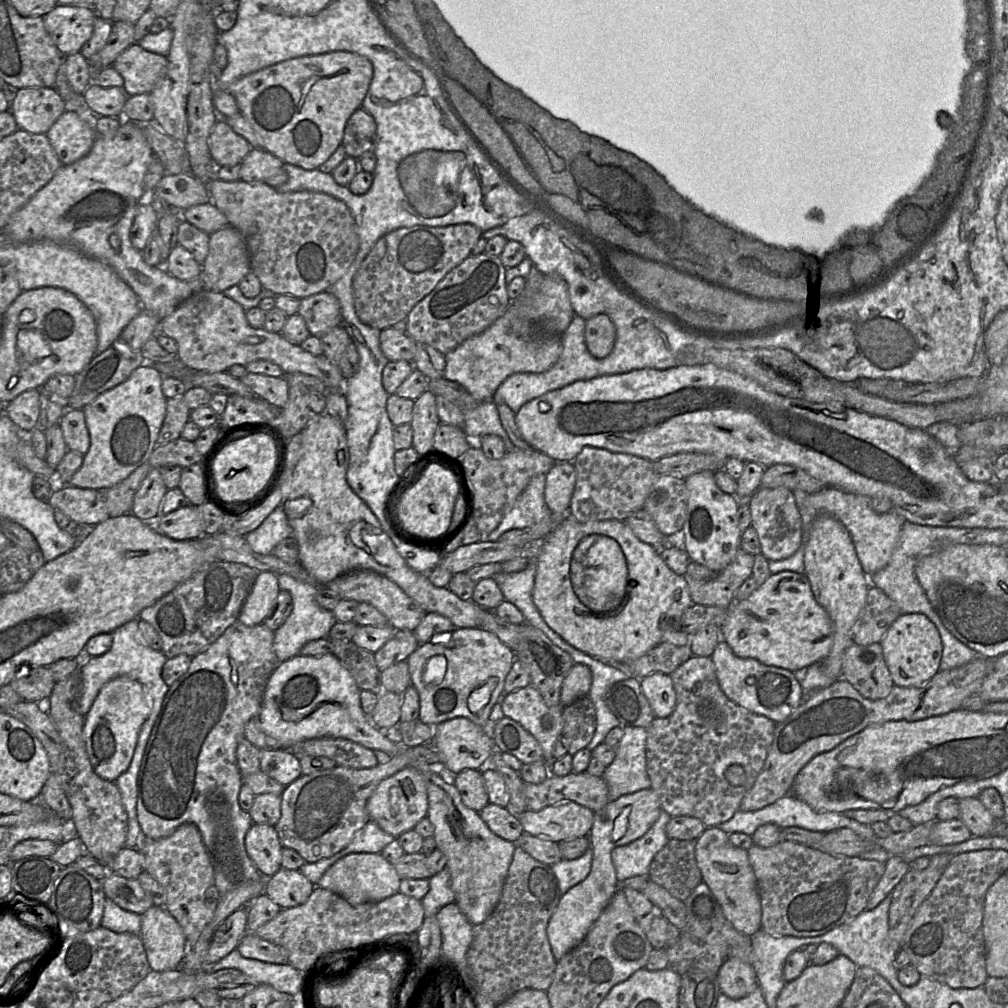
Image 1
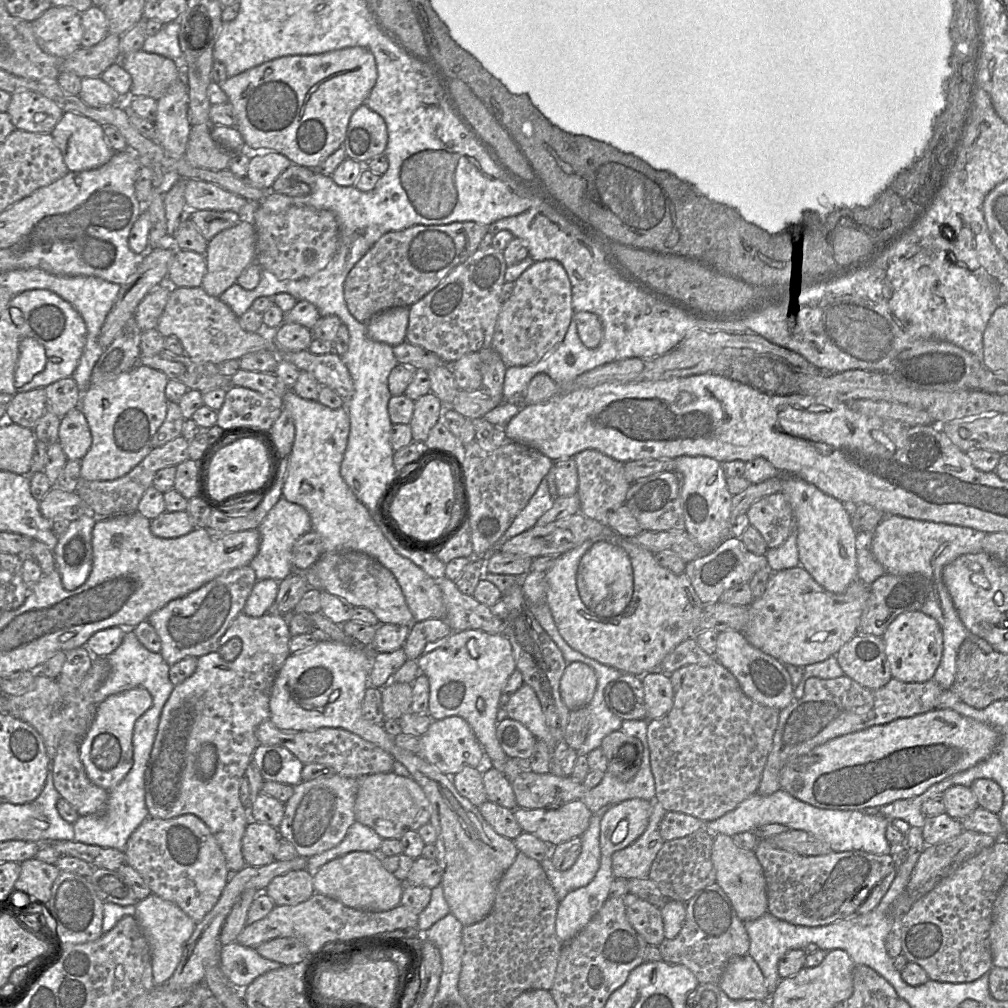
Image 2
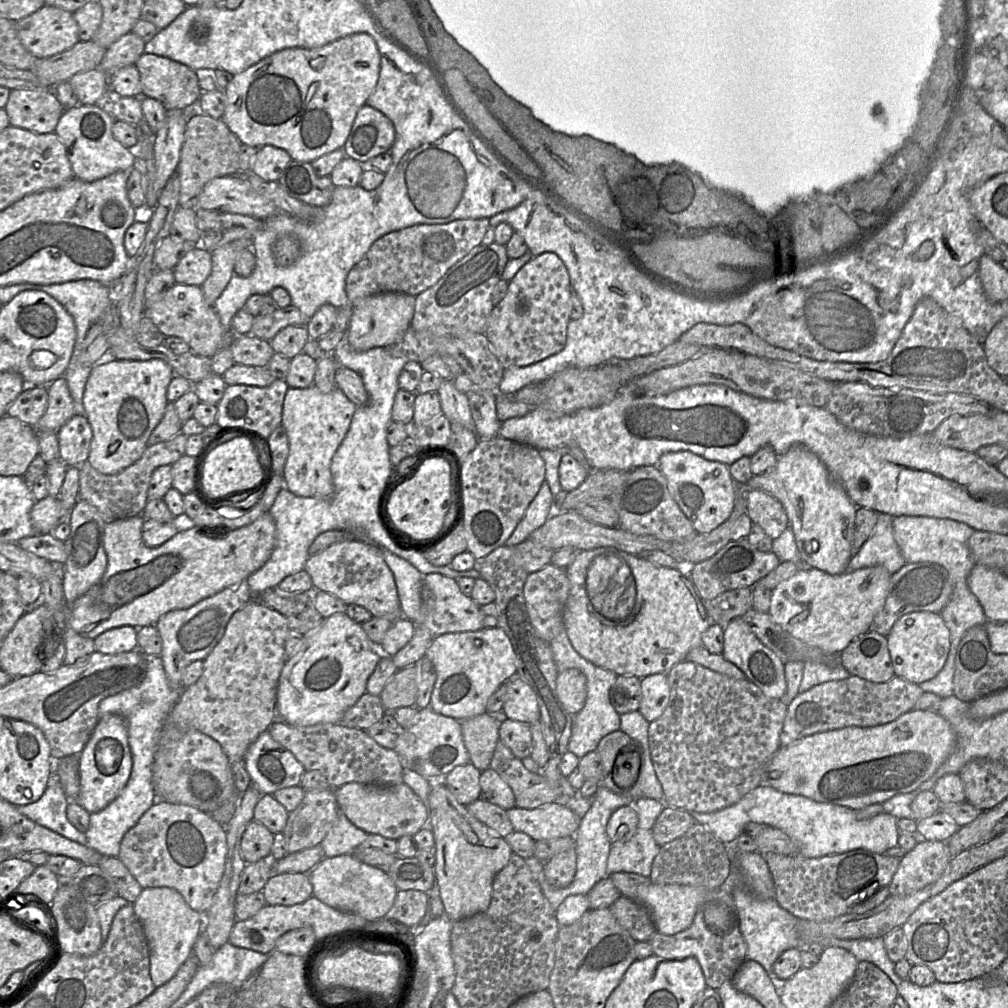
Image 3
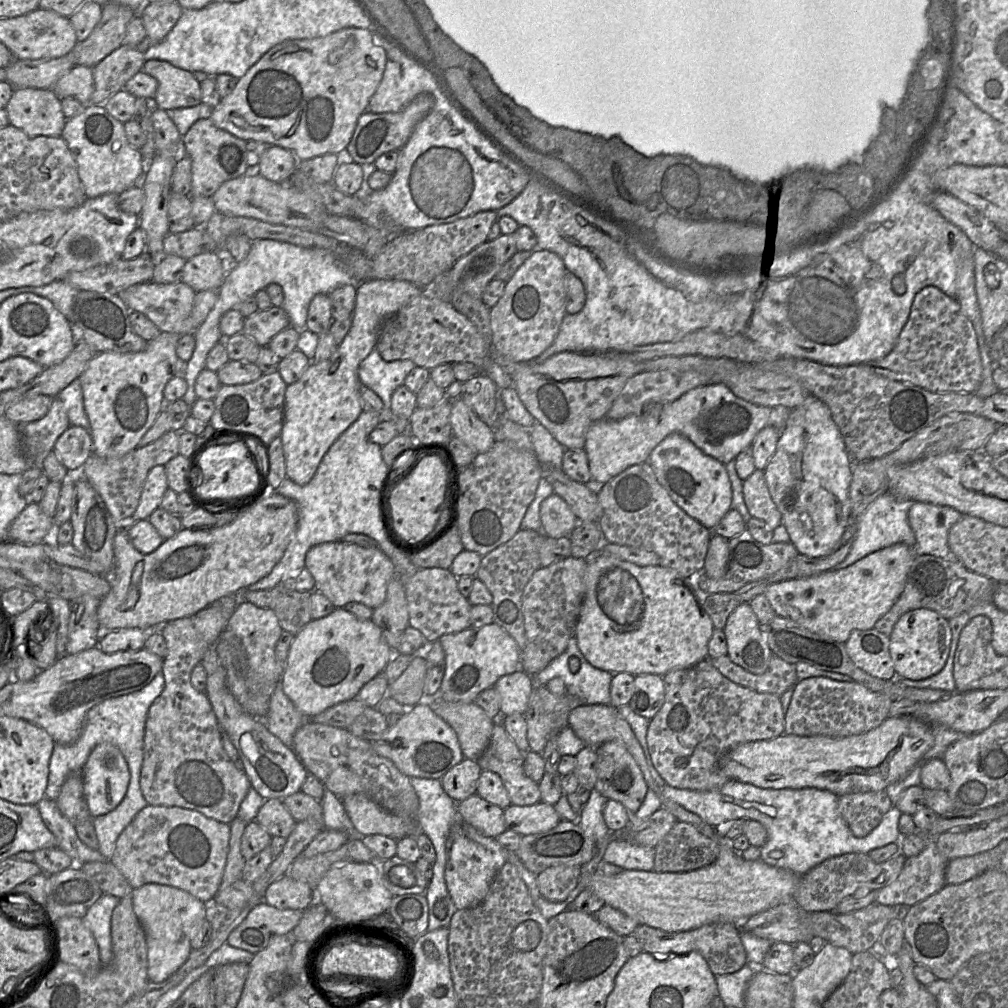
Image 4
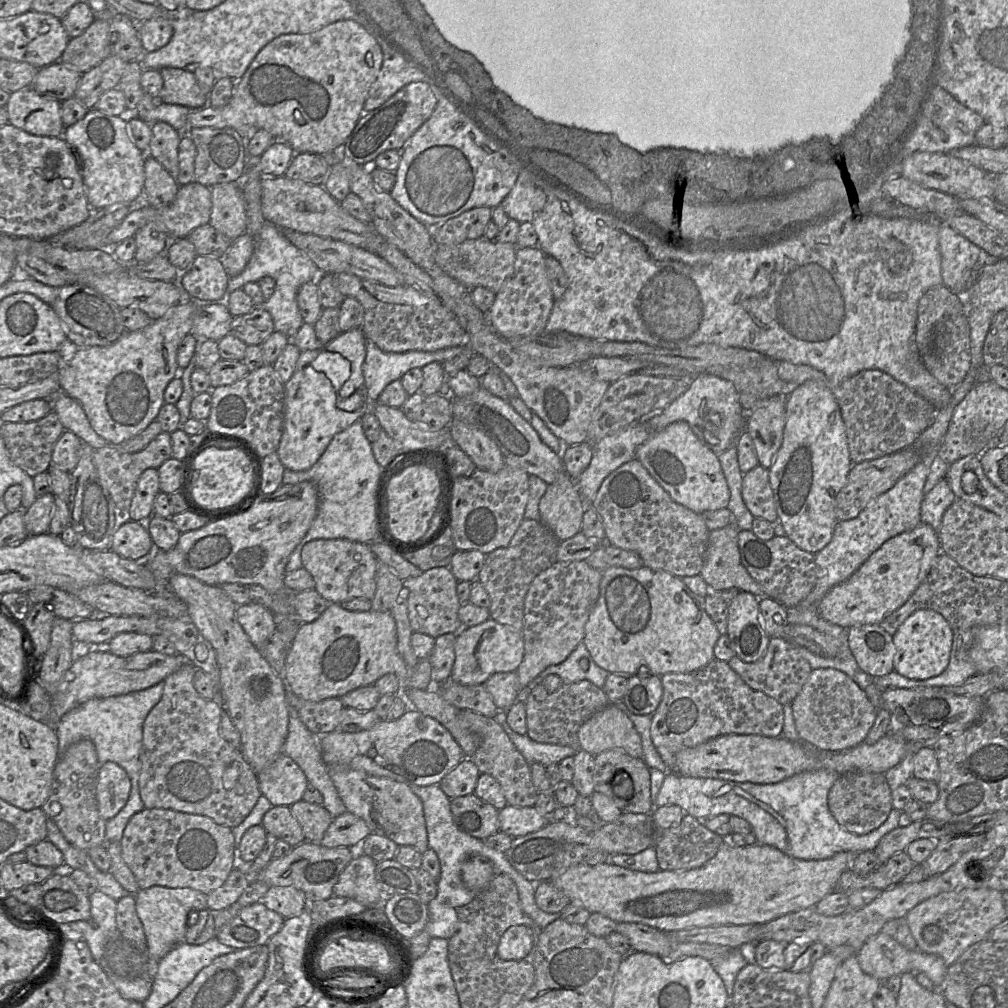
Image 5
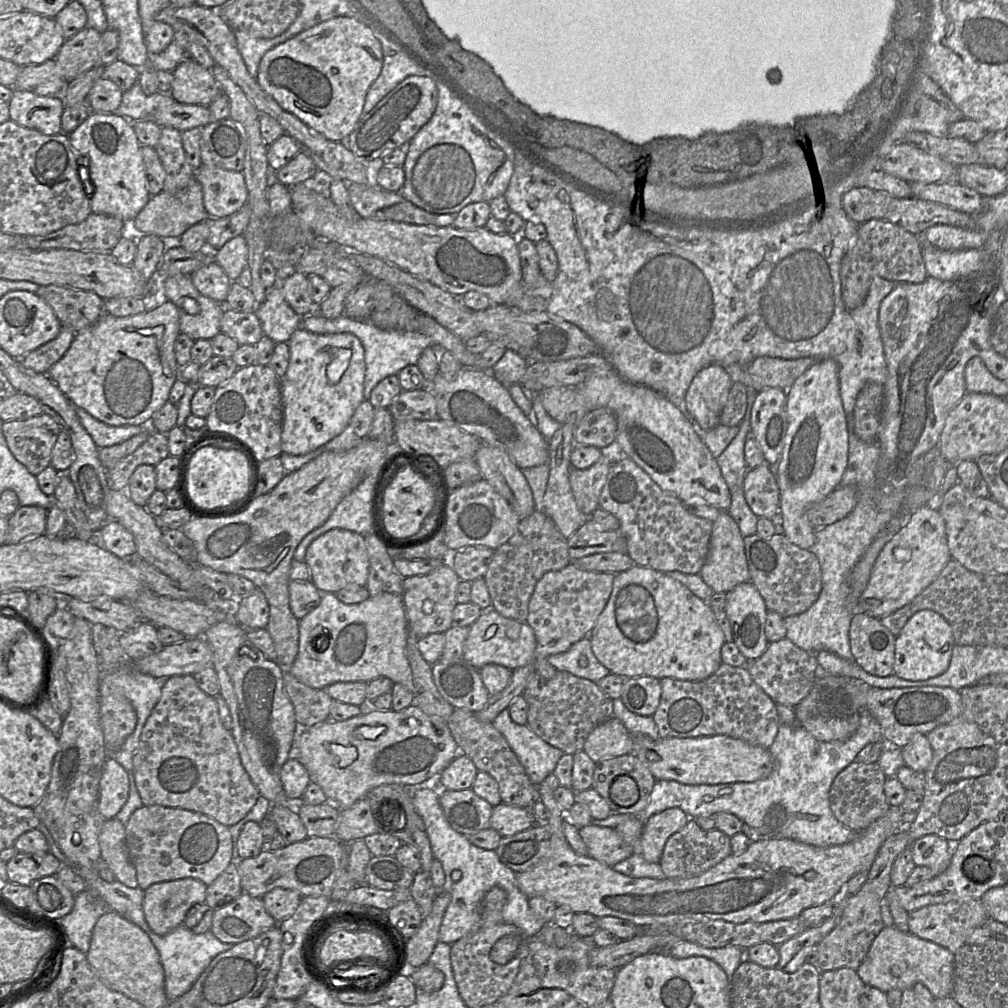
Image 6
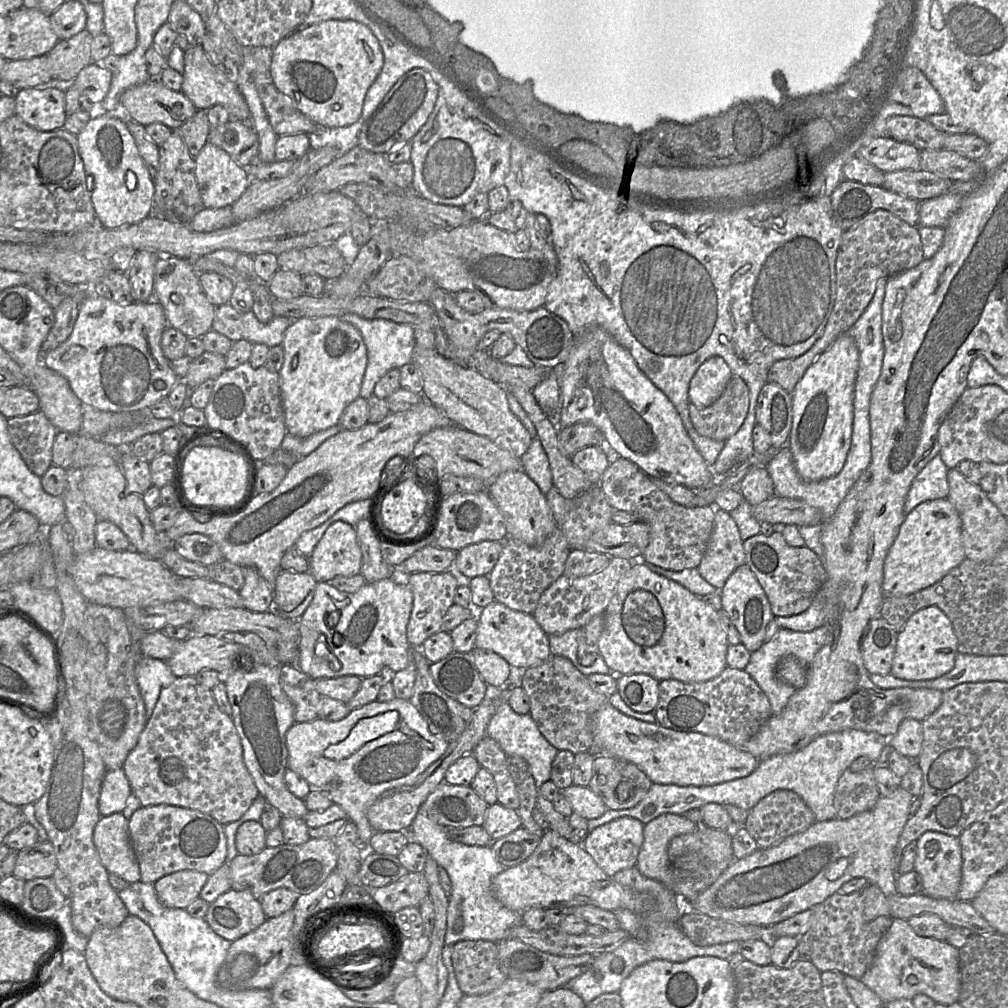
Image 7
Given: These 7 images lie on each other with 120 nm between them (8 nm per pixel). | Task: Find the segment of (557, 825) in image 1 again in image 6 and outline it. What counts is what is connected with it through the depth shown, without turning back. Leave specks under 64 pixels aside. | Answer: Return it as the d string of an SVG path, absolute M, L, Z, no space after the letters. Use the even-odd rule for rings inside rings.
M501 802L493 806L490 828L496 830L502 837L524 831L535 824L529 809Z

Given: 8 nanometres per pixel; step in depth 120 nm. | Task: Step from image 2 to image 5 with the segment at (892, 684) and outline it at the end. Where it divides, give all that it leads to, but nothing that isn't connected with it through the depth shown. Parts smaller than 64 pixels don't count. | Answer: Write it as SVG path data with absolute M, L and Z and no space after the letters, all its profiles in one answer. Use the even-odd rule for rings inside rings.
M831 668L812 670L791 704L801 742L817 752L840 752L861 744L878 714L878 709L857 683L845 673Z

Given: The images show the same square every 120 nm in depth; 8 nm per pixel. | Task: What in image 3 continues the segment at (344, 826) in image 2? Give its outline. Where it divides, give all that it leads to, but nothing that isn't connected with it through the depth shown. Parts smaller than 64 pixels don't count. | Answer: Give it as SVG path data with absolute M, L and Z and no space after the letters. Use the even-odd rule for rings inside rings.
M334 789L306 791L301 803L289 813L281 832L287 845L287 854L320 845L339 812Z

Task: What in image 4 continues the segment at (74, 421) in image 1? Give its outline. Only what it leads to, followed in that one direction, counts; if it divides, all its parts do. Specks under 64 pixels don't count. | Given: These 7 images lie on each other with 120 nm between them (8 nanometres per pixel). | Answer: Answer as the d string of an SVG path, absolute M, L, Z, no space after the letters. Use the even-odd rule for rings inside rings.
M70 425L56 441L54 450L69 472L79 473L79 469L93 452L91 434L83 427Z

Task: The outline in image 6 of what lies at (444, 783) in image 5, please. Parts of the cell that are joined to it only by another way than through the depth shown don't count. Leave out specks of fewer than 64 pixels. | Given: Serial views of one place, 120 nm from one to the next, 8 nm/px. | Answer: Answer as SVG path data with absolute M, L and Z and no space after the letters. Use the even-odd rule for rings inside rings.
M459 753L439 774L437 785L443 790L465 790L472 787L477 768L465 754Z

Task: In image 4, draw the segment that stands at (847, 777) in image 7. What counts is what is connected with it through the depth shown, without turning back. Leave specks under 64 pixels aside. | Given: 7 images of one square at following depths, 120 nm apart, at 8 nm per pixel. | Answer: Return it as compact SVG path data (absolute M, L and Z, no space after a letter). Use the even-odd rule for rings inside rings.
M885 790L838 797L839 813L856 837L864 837L874 830L892 806Z

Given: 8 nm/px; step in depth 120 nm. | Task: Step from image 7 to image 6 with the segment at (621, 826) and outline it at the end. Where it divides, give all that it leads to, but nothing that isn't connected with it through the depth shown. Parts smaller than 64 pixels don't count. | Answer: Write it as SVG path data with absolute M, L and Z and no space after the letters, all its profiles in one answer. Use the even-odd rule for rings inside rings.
M588 824L579 829L588 849L588 856L613 867L635 853L635 848L627 844L612 827Z

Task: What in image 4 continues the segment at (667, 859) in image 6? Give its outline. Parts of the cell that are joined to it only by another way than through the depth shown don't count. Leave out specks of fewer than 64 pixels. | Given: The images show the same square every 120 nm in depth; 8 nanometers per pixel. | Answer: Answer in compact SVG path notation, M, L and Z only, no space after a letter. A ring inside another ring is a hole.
M677 821L654 847L655 872L687 872L713 863L719 854L717 843L689 823Z

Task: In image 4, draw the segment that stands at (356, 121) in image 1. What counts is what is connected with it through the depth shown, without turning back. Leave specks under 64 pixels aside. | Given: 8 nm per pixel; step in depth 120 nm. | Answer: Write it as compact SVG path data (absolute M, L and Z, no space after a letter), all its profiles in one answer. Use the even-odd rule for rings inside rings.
M428 93L418 94L404 109L398 112L363 112L357 121L353 136L346 150L355 163L373 163L380 155L400 150L408 141L415 126L431 111L434 98Z

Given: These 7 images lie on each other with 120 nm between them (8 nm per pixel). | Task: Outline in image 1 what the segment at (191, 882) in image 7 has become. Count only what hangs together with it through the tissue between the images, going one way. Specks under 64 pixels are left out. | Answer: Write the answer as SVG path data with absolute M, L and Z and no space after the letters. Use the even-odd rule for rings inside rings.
M153 905L141 915L140 936L151 970L180 968L188 942L179 923L164 907Z

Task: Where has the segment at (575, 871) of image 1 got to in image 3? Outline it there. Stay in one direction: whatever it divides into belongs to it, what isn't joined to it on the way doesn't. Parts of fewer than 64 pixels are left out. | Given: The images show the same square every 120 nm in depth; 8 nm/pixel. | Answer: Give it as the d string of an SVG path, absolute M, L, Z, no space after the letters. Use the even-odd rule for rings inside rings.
M599 785L591 800L591 806L587 813L580 819L578 830L574 835L576 849L576 872L574 879L569 886L560 889L552 887L548 884L544 876L543 866L545 862L538 860L534 856L532 858L525 859L529 869L539 882L544 896L547 898L554 911L557 910L566 897L577 894L586 895L596 883L608 877L607 858L610 852L611 842L606 833L607 822L611 814L616 809L622 806L634 804L631 799L619 793L613 792L602 785Z

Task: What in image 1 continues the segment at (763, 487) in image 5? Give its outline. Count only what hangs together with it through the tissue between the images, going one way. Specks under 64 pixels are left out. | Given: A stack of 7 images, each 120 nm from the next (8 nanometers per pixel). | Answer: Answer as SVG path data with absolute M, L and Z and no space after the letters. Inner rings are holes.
M785 487L758 488L748 499L751 526L757 532L761 554L767 560L782 560L792 556L802 540L802 518L793 492Z

